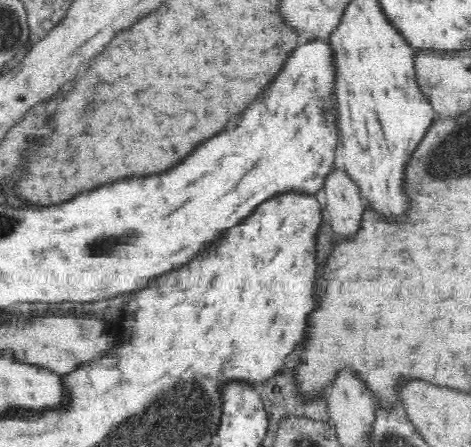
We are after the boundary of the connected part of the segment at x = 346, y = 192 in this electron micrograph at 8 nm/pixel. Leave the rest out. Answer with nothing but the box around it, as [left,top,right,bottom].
[321,133,365,239]

